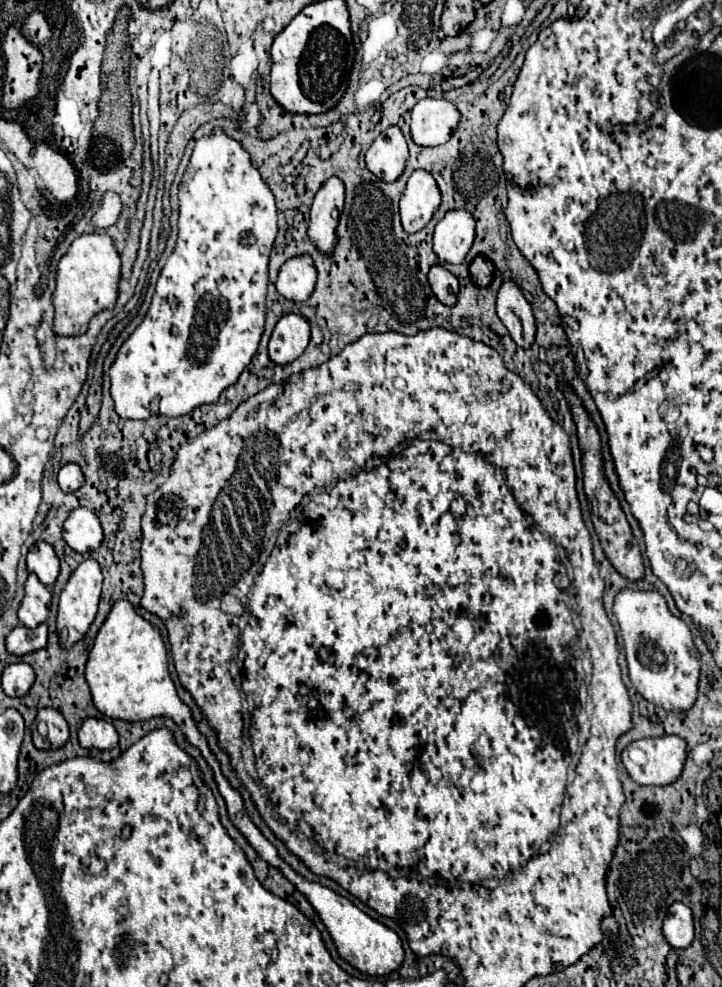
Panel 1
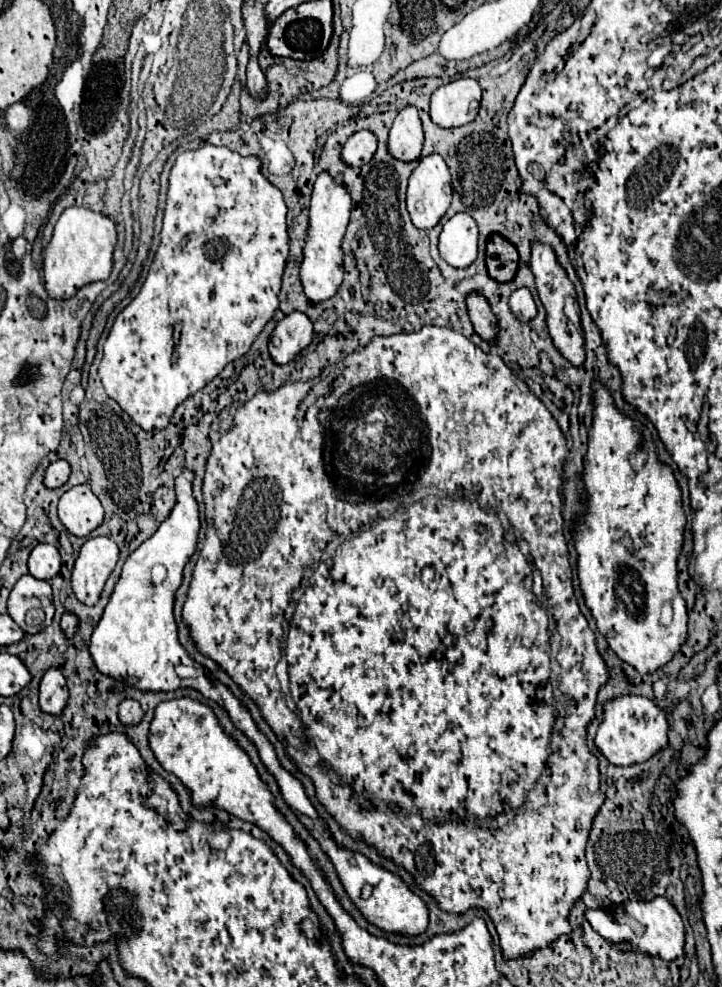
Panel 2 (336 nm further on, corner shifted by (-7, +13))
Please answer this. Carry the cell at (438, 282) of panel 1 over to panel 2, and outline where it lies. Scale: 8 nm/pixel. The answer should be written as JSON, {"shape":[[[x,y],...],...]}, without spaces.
{"shape":[[[471,294],[469,296],[469,316],[471,316],[471,322],[473,322],[473,328],[475,332],[487,340],[487,342],[495,342],[497,340],[497,318],[495,314],[491,312],[489,304],[485,302],[485,298],[481,298],[481,294]]]}

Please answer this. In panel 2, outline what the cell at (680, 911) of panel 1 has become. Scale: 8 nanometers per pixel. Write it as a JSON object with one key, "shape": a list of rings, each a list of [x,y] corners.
{"shape":[[[663,896],[645,902],[625,900],[623,904],[617,904],[609,910],[585,910],[583,916],[591,924],[591,928],[611,946],[625,942],[631,944],[635,952],[645,956],[659,956],[665,962],[671,962],[683,954],[685,932],[681,916],[675,906]]]}

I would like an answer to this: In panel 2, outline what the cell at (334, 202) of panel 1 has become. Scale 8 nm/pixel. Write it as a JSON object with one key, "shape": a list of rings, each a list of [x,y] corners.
{"shape":[[[369,130],[355,132],[343,146],[343,160],[349,166],[363,166],[367,164],[377,150],[377,136]]]}

